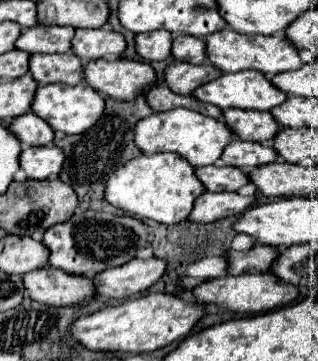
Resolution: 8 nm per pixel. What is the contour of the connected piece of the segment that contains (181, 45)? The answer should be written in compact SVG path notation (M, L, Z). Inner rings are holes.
M174 36L172 38L172 56L182 62L190 64L204 64L206 62L206 44L202 38L196 36Z

